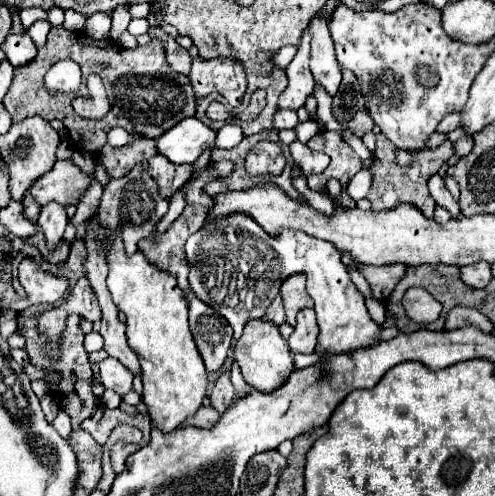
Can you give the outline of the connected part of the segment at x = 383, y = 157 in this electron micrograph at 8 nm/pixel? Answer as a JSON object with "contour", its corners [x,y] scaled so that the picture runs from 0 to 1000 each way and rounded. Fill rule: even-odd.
{"contour":[[[760,270],[760,302],[756,302],[756,327],[752,327],[756,371],[752,371],[752,379],[747,379],[747,387],[739,395],[752,407],[752,423],[784,423],[784,419],[796,419],[800,411],[824,407],[824,411],[844,415],[857,427],[857,435],[873,440],[881,407],[873,403],[873,395],[865,395],[861,367],[869,363],[869,355],[889,347],[893,335],[905,327],[905,319],[917,310],[917,290],[909,282],[901,282],[885,298],[853,302],[844,310],[832,310],[836,327],[828,335],[820,335],[820,339],[808,339],[796,327],[796,298],[800,294],[776,270]]]}

